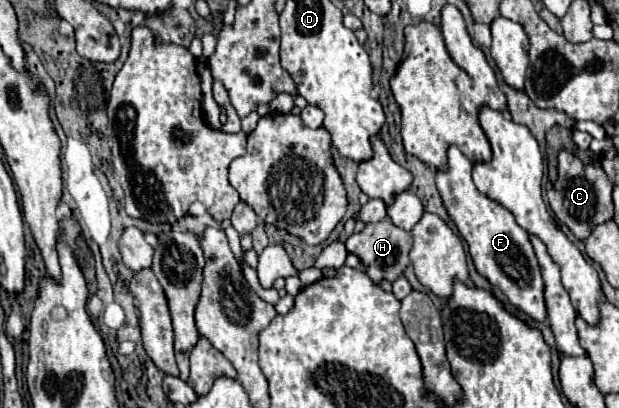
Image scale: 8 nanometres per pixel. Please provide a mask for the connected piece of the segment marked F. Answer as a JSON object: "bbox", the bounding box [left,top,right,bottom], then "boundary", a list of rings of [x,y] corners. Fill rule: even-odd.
{"bbox":[435,146,547,322],"boundary":[[[449,146],[447,170],[435,172],[437,190],[443,198],[445,210],[469,244],[469,254],[475,262],[477,272],[485,276],[491,286],[503,290],[513,306],[517,306],[533,320],[541,322],[547,318],[543,302],[543,280],[533,246],[529,242],[529,234],[515,222],[515,216],[505,206],[497,204],[475,188],[471,180],[471,168],[473,164],[469,162],[469,158],[457,146]]]}

